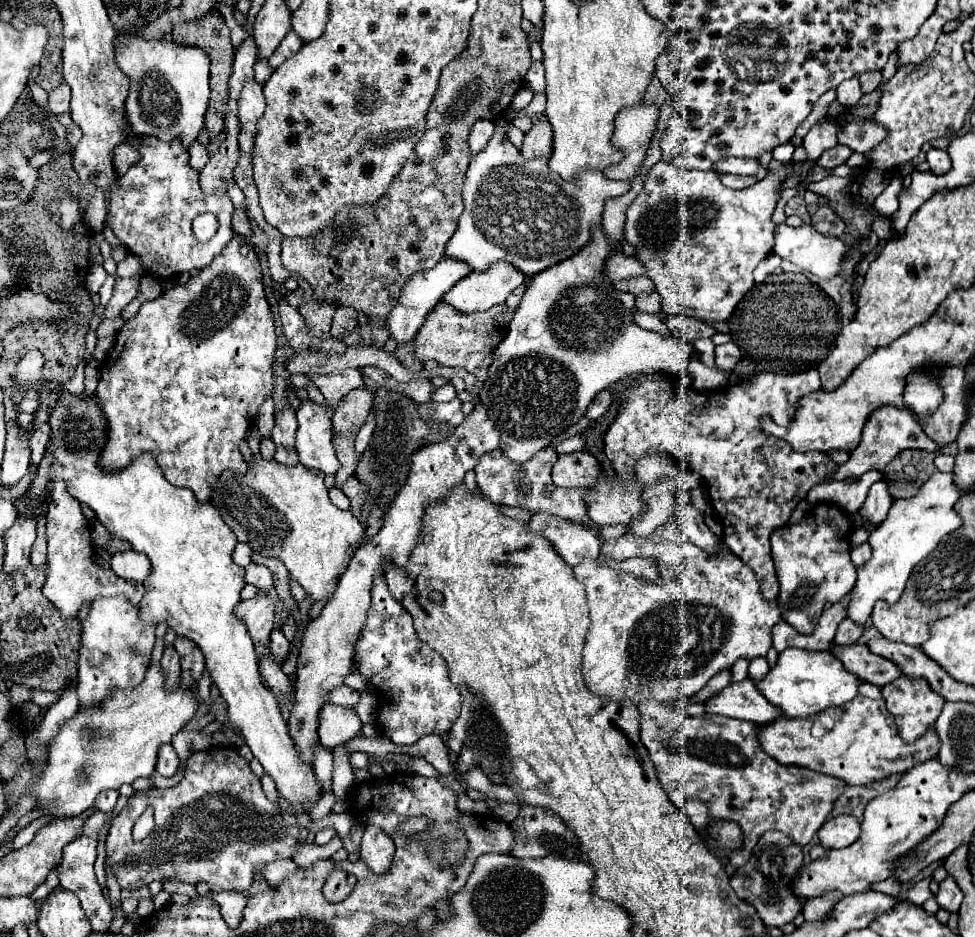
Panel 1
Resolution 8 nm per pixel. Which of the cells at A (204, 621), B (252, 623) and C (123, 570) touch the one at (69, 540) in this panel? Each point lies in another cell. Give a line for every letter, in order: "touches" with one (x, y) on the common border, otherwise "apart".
A: touches (67, 489)
B: apart
C: touches (124, 577)

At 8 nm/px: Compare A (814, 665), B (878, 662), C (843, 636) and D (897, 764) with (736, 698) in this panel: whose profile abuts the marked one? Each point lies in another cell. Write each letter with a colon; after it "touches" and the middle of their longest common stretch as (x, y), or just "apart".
A: touches (767, 699)
B: apart
C: apart
D: touches (771, 722)

